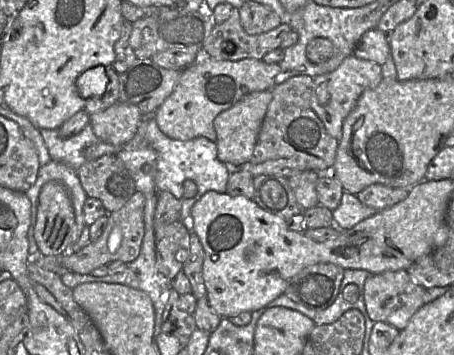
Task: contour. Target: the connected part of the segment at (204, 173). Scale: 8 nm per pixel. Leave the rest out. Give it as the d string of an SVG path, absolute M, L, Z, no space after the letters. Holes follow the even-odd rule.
M143 116L146 122L145 138L148 145L157 155L155 185L158 191L168 191L181 203L181 221L187 226L190 221L193 205L207 192L226 192L227 181L232 168L217 157L217 144L205 137L196 137L181 141L168 137L159 128L153 116ZM192 180L197 187L197 193L190 198L184 197L183 184Z

